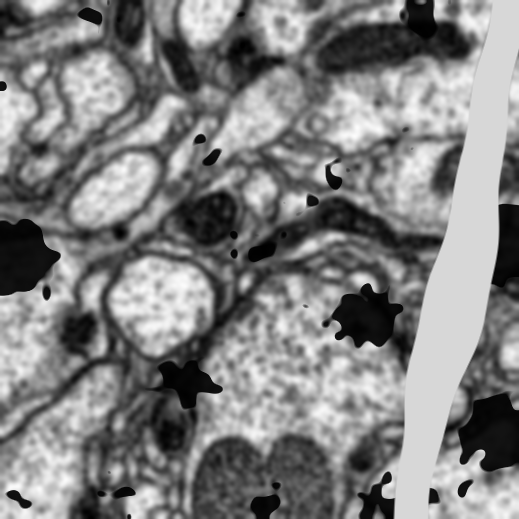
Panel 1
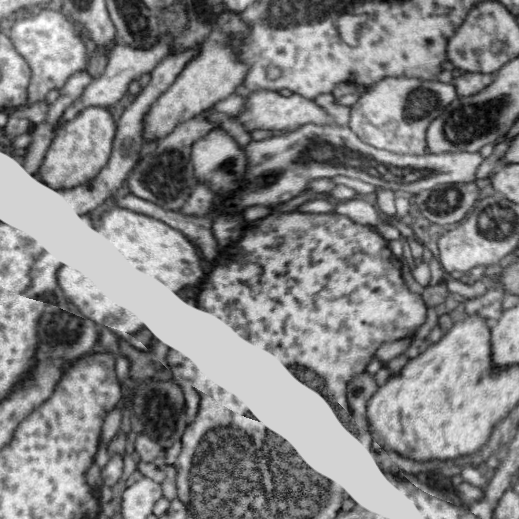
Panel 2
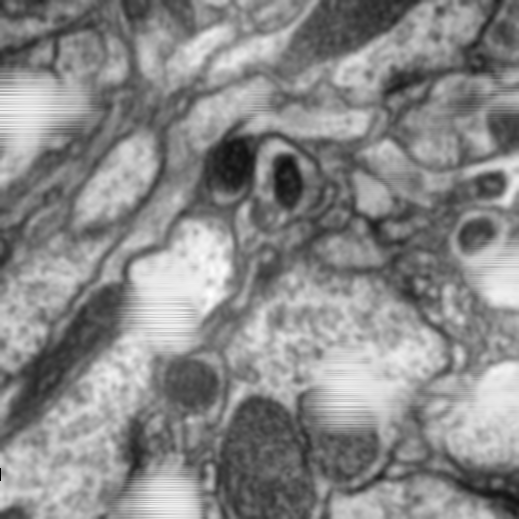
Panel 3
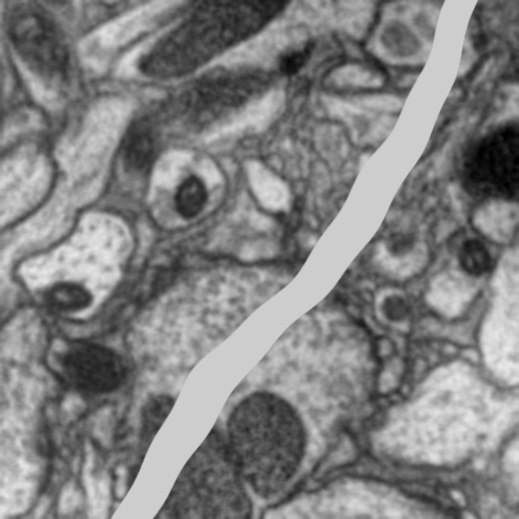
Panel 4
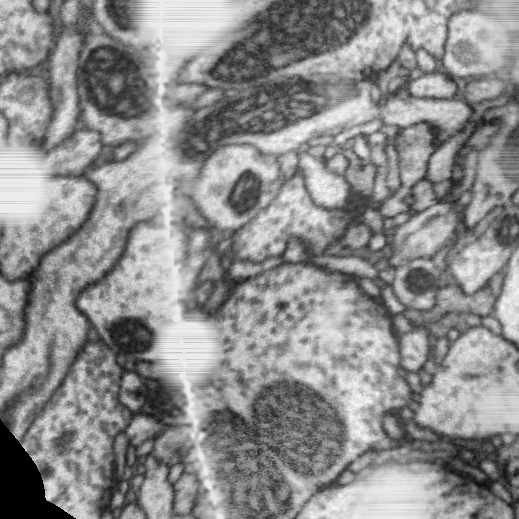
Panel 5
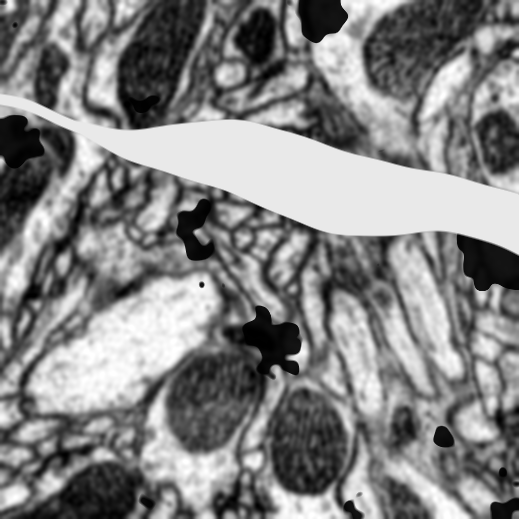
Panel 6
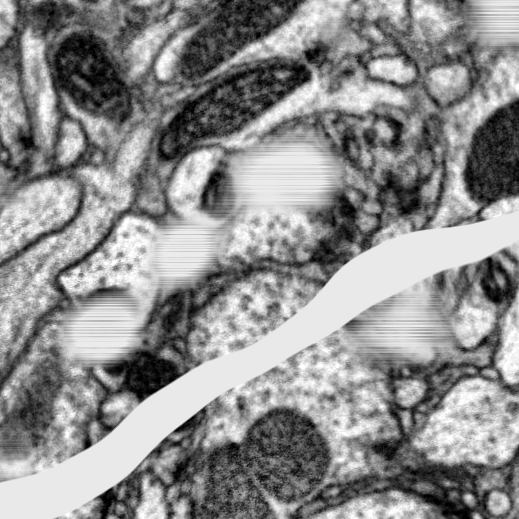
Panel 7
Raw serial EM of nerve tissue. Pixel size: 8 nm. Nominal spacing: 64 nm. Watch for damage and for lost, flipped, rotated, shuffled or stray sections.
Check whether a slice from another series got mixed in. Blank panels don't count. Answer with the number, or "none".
6

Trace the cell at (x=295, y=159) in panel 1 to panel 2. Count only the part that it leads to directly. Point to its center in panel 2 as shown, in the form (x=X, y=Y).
(x=232, y=106)

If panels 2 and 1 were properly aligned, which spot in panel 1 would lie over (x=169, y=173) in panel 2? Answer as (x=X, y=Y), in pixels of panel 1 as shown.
(x=219, y=214)

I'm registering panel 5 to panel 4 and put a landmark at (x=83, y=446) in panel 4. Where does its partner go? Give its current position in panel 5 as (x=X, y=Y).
(x=143, y=465)

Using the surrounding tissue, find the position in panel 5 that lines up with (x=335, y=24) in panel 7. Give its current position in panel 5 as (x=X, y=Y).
(x=388, y=46)

